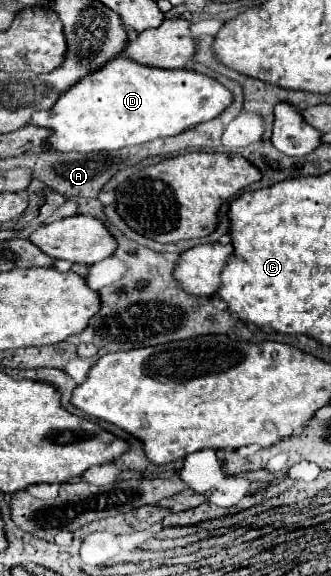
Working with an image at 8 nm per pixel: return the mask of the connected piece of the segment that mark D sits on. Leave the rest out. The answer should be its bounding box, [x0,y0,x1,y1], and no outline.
[31,55,233,151]

